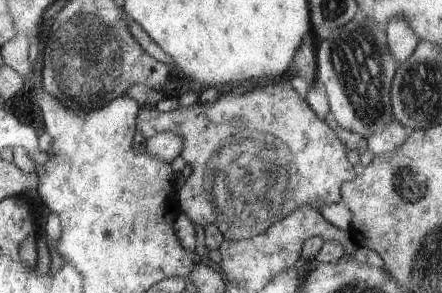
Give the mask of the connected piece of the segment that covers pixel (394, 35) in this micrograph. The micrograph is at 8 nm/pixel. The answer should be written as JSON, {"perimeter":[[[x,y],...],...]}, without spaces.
{"perimeter":[[[399,16],[389,18],[389,22],[385,24],[385,34],[387,34],[389,52],[397,60],[397,64],[405,62],[413,54],[415,46],[419,44],[417,34],[411,30],[407,20]]]}

